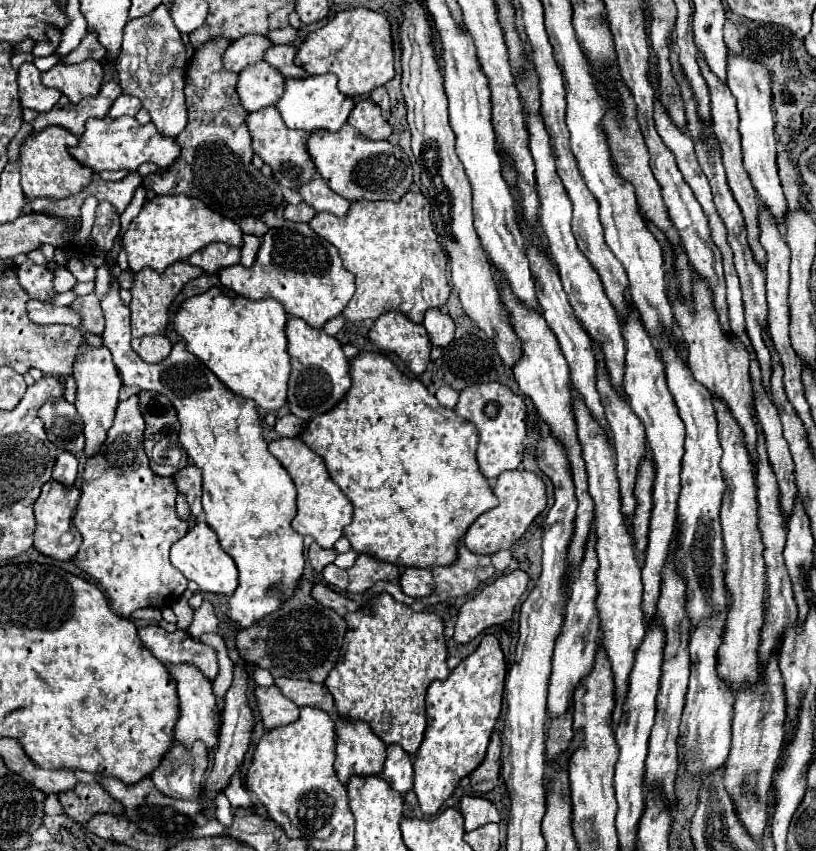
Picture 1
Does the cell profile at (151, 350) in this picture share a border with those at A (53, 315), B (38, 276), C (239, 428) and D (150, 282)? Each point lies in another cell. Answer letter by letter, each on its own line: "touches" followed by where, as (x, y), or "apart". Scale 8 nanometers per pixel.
A: apart
B: apart
C: touches (146, 361)
D: touches (149, 335)

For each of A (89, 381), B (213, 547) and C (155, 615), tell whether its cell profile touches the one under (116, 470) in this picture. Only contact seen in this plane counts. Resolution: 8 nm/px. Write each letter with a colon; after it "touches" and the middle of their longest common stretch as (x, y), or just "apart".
A: touches (107, 432)
B: touches (171, 560)
C: touches (145, 607)

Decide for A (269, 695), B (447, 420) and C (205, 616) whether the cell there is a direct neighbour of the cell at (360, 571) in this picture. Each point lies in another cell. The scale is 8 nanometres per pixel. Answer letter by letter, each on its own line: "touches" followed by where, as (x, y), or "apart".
A: apart
B: touches (381, 560)
C: apart

